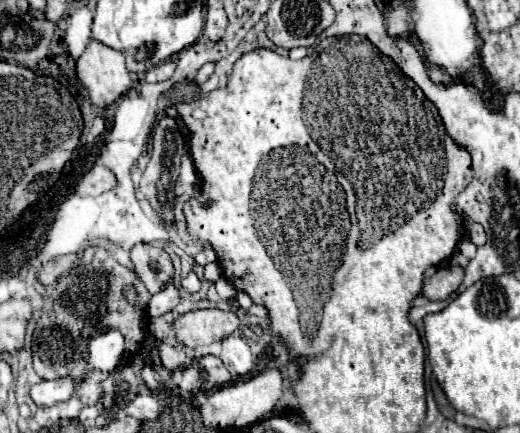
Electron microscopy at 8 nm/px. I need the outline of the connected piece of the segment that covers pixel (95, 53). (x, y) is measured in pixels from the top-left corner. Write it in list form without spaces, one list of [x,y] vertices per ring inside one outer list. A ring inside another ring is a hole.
[[[96,40],[88,42],[84,54],[76,62],[76,72],[98,108],[108,108],[132,88],[132,78],[124,66],[122,52],[106,48]]]

